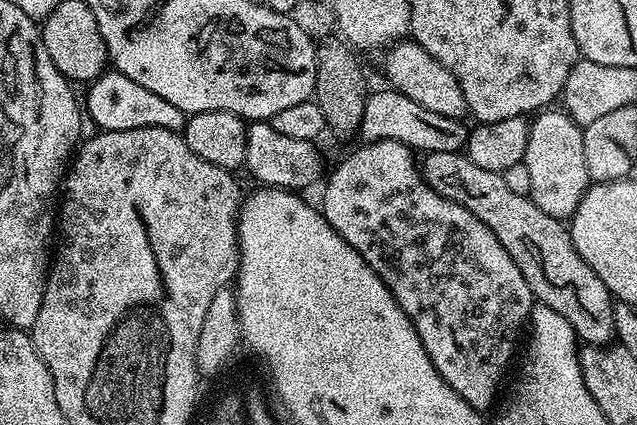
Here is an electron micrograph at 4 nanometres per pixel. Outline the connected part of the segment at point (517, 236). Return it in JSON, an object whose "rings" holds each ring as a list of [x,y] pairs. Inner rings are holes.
{"rings":[[[463,151],[427,153],[422,160],[422,175],[438,194],[470,210],[474,218],[488,227],[494,238],[506,246],[518,270],[522,270],[522,278],[526,278],[533,297],[539,303],[550,306],[552,313],[560,320],[570,322],[576,336],[585,345],[608,346],[616,340],[616,304],[612,291],[606,282],[602,282],[602,278],[598,278],[598,274],[594,274],[594,270],[590,270],[590,266],[586,266],[565,221],[556,220],[546,214],[546,210],[538,210],[529,197],[514,194],[514,190],[506,186],[501,173],[482,170],[482,166],[470,162]]]}

